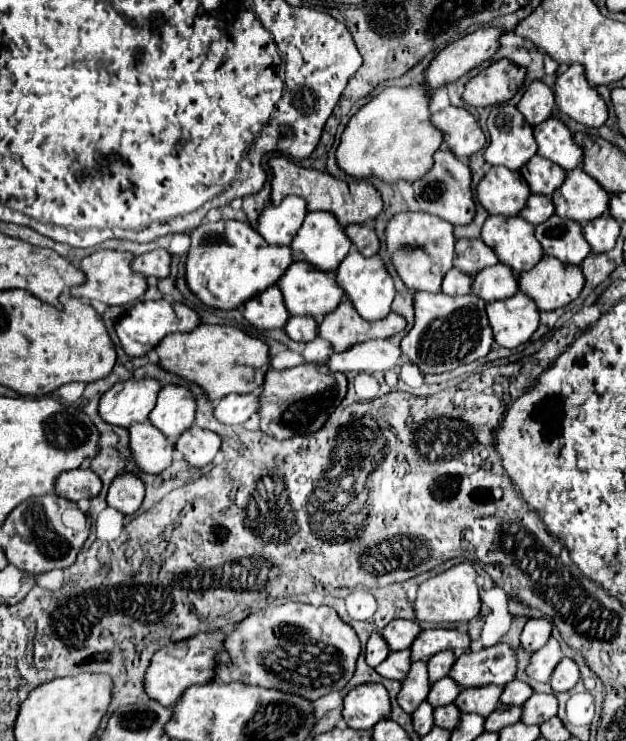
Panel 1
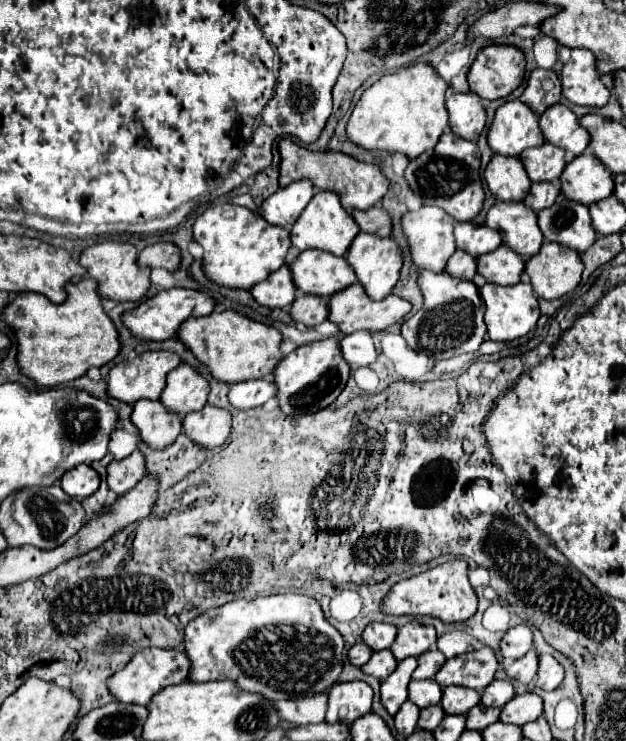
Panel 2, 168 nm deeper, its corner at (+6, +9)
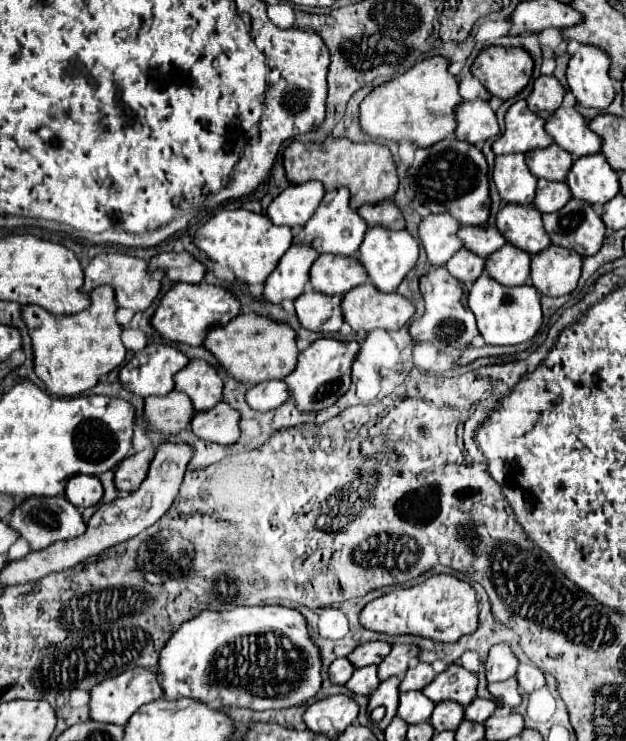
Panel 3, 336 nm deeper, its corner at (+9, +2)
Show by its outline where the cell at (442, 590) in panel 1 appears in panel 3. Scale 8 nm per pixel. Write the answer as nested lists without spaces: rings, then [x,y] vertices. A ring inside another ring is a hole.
[[[441,573],[429,577],[421,585],[409,589],[395,589],[367,603],[365,609],[361,611],[361,625],[371,631],[379,631],[387,635],[413,633],[413,635],[429,637],[433,641],[453,643],[459,637],[469,635],[477,629],[477,615],[479,615],[479,607],[475,601],[473,587],[451,573]]]

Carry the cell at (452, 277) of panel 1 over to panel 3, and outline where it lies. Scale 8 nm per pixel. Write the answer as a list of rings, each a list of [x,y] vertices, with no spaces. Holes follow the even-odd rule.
[[[459,249],[449,261],[447,261],[447,271],[459,279],[461,283],[465,285],[471,285],[481,273],[483,273],[483,267],[485,267],[485,261],[465,249]]]

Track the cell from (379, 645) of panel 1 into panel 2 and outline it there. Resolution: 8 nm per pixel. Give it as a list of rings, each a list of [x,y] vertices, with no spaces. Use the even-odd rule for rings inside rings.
[[[356,642],[356,644],[348,650],[348,660],[350,660],[350,664],[354,664],[354,666],[366,664],[366,662],[370,660],[370,656],[372,656],[372,650],[370,650],[368,646],[364,646],[362,642]]]

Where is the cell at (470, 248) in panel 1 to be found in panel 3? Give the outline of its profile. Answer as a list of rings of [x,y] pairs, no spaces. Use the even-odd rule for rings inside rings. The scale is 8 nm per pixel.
[[[493,225],[485,227],[461,227],[457,231],[463,247],[479,257],[487,257],[505,245],[505,239]]]

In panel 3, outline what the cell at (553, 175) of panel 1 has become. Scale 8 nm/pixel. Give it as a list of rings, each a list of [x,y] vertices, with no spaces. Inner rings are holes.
[[[549,145],[545,149],[537,149],[537,151],[527,151],[525,153],[525,161],[529,171],[537,177],[537,179],[547,179],[547,181],[565,181],[573,157],[567,151],[561,151],[561,147],[557,145]]]

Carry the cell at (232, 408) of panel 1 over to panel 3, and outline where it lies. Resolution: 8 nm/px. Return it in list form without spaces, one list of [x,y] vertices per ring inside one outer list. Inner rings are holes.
[[[263,381],[253,385],[245,399],[255,411],[271,411],[289,399],[289,389],[283,381]]]

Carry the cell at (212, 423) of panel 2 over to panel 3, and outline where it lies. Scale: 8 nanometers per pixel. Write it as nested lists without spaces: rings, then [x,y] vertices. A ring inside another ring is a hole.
[[[221,401],[205,413],[195,413],[191,419],[191,431],[205,441],[233,445],[239,439],[239,413]]]

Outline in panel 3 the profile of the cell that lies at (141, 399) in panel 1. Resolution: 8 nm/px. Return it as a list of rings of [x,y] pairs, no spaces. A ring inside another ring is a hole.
[[[153,343],[143,351],[137,351],[135,357],[121,367],[119,381],[125,391],[149,397],[149,395],[169,395],[175,389],[173,375],[181,371],[189,359],[171,345]]]

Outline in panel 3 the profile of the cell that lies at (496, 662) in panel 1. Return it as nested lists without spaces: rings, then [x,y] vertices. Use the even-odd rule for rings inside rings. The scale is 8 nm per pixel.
[[[453,663],[443,673],[439,673],[437,679],[433,679],[423,689],[423,693],[435,703],[451,699],[461,705],[469,705],[477,697],[477,685],[479,685],[477,673],[467,671],[459,663]]]

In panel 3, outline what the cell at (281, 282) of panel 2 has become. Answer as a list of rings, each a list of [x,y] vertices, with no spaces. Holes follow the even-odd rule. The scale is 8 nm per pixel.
[[[289,247],[289,251],[281,257],[281,263],[267,277],[263,285],[263,299],[269,303],[297,299],[305,291],[313,259],[317,259],[317,253],[311,247]]]

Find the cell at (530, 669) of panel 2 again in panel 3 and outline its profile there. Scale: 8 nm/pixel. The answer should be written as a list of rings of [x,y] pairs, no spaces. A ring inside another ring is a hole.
[[[509,677],[499,683],[489,683],[489,691],[497,701],[501,701],[503,705],[507,705],[511,709],[519,707],[519,703],[521,703],[521,689],[519,689],[515,677]]]

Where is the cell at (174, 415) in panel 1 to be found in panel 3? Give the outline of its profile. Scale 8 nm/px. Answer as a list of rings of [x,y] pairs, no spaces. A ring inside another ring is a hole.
[[[193,359],[175,375],[175,389],[183,391],[191,399],[195,413],[199,413],[209,411],[221,401],[223,383],[213,365]]]

